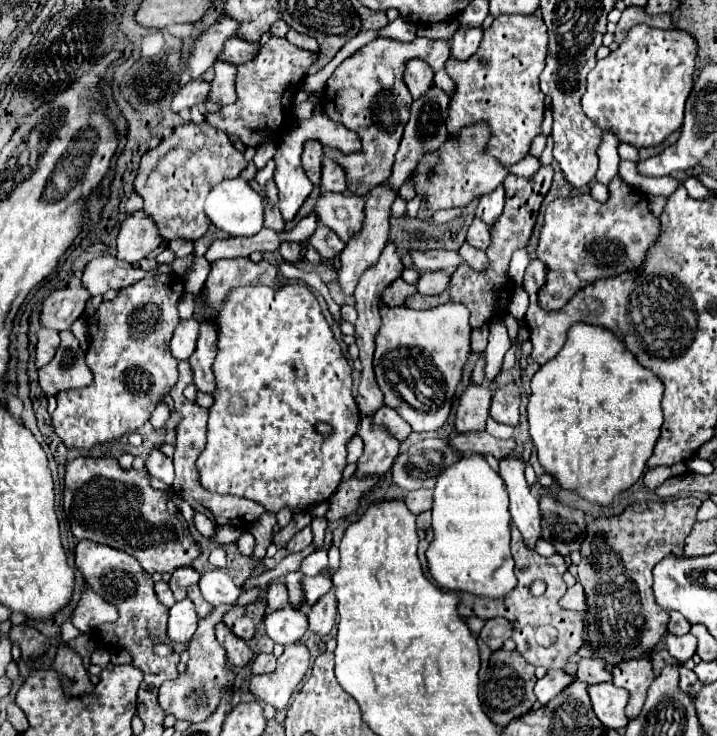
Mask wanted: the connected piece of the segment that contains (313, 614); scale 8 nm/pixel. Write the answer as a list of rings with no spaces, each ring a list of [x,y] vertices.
[[[334,590],[324,594],[316,604],[308,610],[308,628],[320,636],[326,636],[336,624],[336,596]]]

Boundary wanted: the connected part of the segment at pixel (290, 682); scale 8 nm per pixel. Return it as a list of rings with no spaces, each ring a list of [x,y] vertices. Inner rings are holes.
[[[284,646],[282,656],[278,658],[278,668],[272,674],[252,676],[250,694],[254,696],[254,700],[270,704],[276,710],[288,706],[292,692],[308,670],[308,660],[310,652],[306,646]]]

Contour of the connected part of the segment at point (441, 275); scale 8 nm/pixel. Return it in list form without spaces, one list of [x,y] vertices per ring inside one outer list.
[[[424,272],[416,282],[416,290],[420,294],[438,294],[448,286],[448,282],[450,276],[446,272]]]

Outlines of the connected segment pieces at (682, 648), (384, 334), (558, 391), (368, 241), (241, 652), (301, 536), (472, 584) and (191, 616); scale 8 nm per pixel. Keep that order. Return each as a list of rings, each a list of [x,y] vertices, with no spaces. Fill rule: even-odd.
[[[684,634],[684,636],[670,636],[665,635],[666,644],[668,644],[668,650],[674,658],[678,658],[680,664],[684,664],[686,660],[690,660],[694,654],[696,654],[696,648],[698,648],[698,640],[694,634]]]
[[[440,304],[430,310],[410,310],[406,306],[382,306],[382,328],[376,336],[374,350],[374,374],[378,388],[384,394],[384,402],[392,406],[414,432],[438,430],[452,406],[452,398],[456,392],[456,384],[460,382],[464,362],[470,354],[470,324],[468,324],[468,308],[462,304]]]
[[[574,324],[558,356],[540,366],[532,378],[532,394],[526,412],[538,462],[564,490],[574,490],[592,504],[610,506],[618,494],[636,484],[644,474],[646,462],[660,436],[662,392],[664,384],[660,378],[650,370],[644,370],[636,358],[624,350],[622,340],[610,330]]]
[[[380,184],[380,186],[376,186],[376,188],[372,188],[372,190],[368,192],[366,210],[364,210],[364,212],[366,212],[364,232],[360,232],[360,236],[354,236],[354,238],[346,244],[346,248],[342,250],[342,256],[340,256],[340,264],[342,264],[342,266],[340,266],[340,270],[338,270],[338,282],[340,282],[344,294],[348,294],[348,296],[354,294],[354,288],[356,288],[356,284],[358,284],[360,274],[362,274],[368,266],[376,264],[382,248],[386,246],[386,242],[388,242],[388,230],[390,230],[390,224],[388,224],[390,206],[392,206],[394,200],[396,200],[396,192],[392,192],[392,188],[388,188],[386,184]]]
[[[224,622],[216,624],[216,638],[226,650],[226,658],[232,666],[242,668],[252,660],[252,650],[244,640],[240,640],[230,628],[224,628]]]
[[[306,526],[302,532],[296,532],[294,538],[286,544],[288,552],[302,552],[304,548],[308,548],[312,544],[312,528]]]
[[[466,454],[456,464],[448,466],[436,480],[432,502],[434,542],[428,548],[430,574],[446,590],[466,590],[476,596],[500,598],[516,586],[514,560],[510,554],[510,512],[506,484],[498,472],[490,468],[484,456]]]
[[[184,598],[176,602],[169,610],[167,632],[170,640],[188,642],[196,632],[196,622],[198,622],[198,614],[194,610],[192,600]]]

